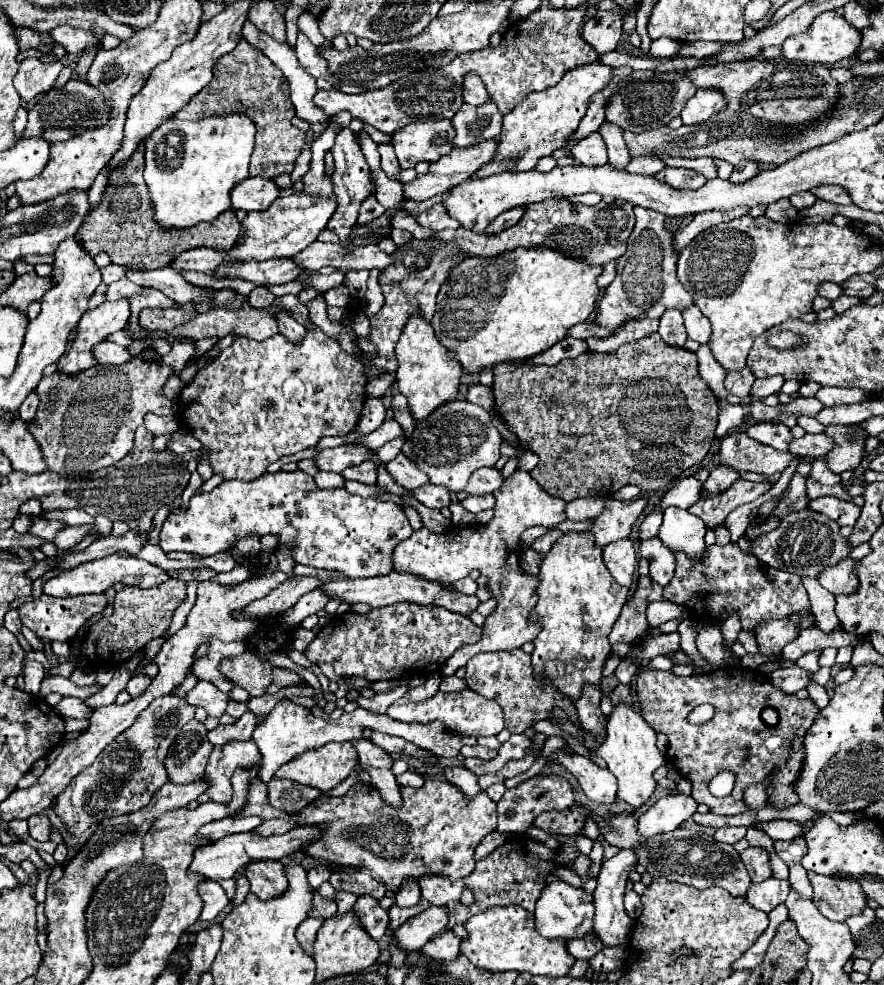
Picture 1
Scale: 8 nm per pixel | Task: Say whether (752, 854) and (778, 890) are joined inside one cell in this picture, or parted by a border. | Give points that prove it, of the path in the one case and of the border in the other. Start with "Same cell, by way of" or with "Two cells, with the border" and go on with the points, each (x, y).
Two cells, with the border (752, 883), (760, 883), (761, 881), (765, 881), (765, 879), (768, 879), (770, 876), (772, 876)

